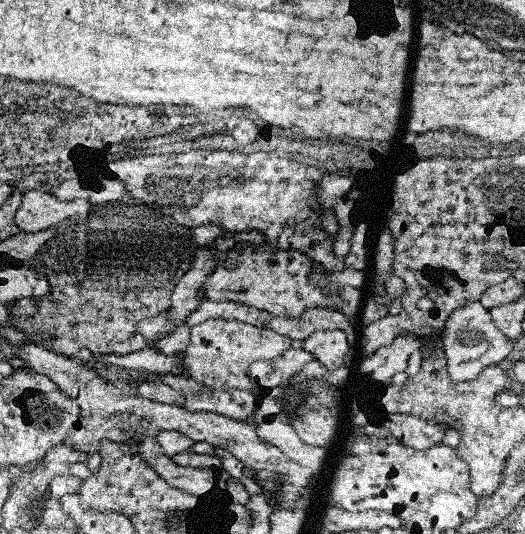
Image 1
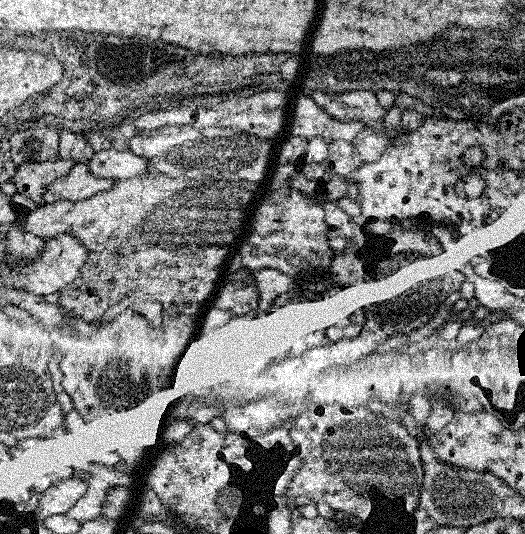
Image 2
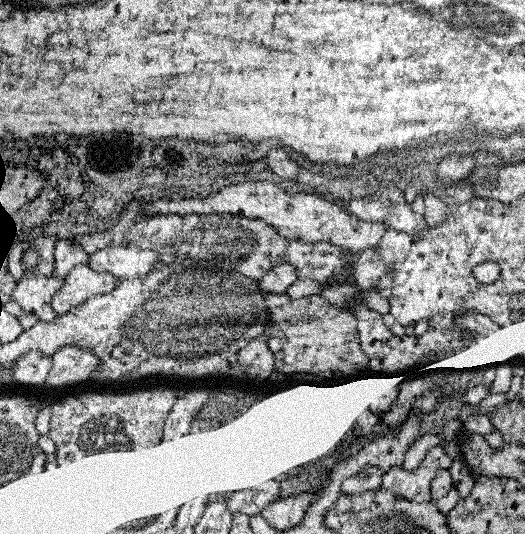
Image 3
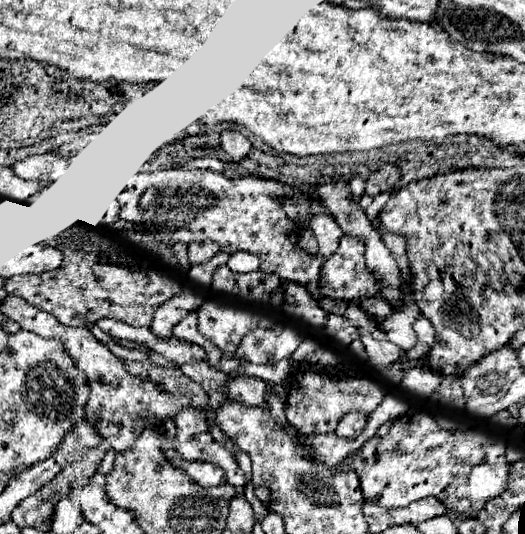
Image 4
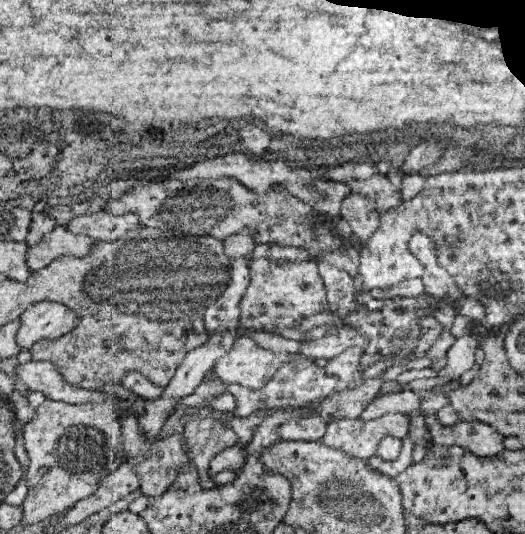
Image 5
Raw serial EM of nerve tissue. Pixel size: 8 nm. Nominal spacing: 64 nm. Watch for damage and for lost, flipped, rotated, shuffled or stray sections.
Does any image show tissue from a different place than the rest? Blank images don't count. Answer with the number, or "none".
none

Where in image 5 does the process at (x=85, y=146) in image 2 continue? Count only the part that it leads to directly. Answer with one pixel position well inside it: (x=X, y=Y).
(x=41, y=224)

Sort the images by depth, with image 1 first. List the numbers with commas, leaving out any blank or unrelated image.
1, 4, 5, 3, 2

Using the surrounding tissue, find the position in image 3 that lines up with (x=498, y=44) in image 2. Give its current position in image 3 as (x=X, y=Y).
(x=512, y=117)

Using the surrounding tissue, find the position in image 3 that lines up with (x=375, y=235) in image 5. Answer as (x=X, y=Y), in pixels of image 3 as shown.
(x=405, y=274)

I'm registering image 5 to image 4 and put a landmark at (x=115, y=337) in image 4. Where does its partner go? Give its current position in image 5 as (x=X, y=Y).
(x=144, y=395)

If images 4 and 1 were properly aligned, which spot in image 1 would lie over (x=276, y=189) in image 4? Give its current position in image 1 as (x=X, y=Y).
(x=289, y=165)

